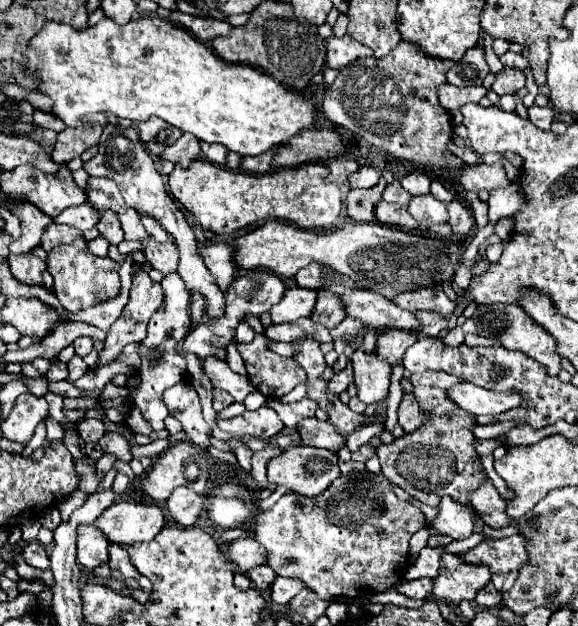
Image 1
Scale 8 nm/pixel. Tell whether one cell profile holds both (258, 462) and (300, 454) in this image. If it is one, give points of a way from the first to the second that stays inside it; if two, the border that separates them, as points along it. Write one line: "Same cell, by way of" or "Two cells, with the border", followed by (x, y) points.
Two cells, with the border (269, 484), (267, 476), (268, 461), (271, 461), (274, 457), (281, 455), (283, 453), (283, 450)

